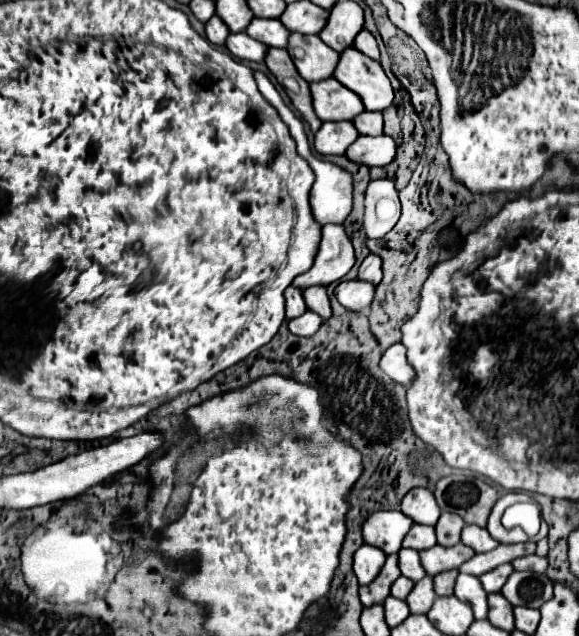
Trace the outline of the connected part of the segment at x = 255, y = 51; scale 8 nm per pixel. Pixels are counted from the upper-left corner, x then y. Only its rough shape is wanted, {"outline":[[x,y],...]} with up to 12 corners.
{"outline":[[248,33],[226,39],[228,51],[244,61],[264,61],[268,45]]}

